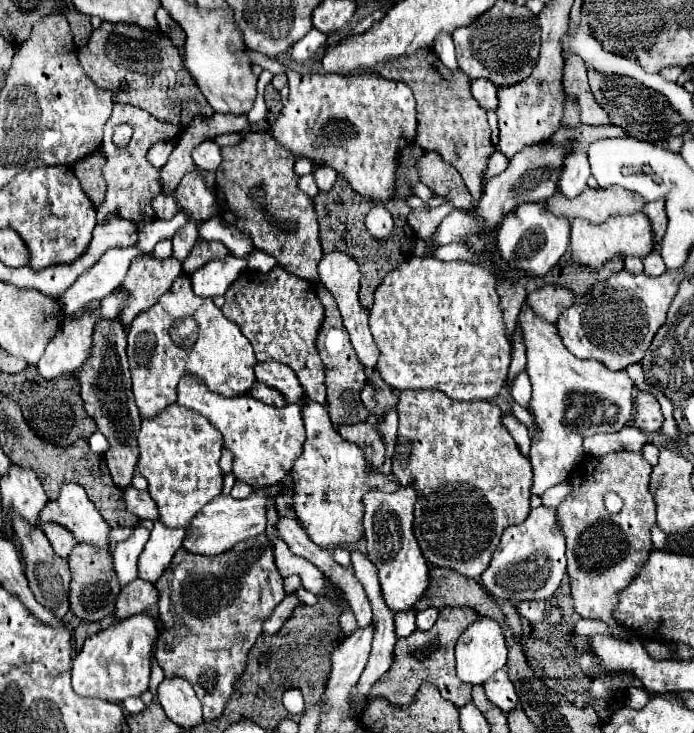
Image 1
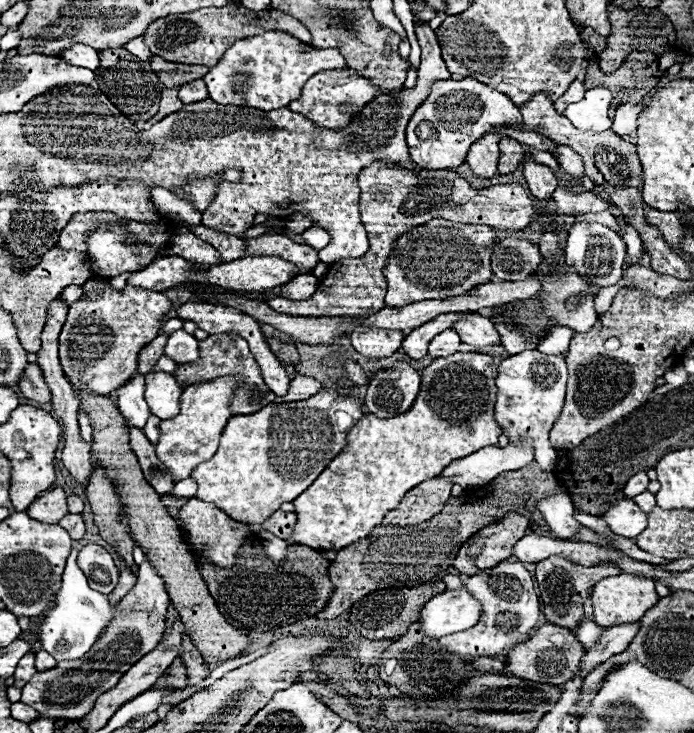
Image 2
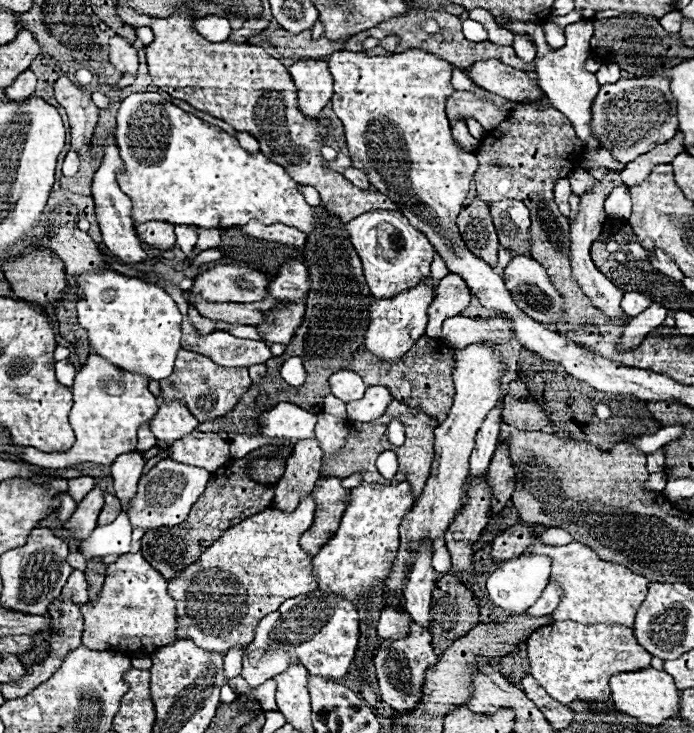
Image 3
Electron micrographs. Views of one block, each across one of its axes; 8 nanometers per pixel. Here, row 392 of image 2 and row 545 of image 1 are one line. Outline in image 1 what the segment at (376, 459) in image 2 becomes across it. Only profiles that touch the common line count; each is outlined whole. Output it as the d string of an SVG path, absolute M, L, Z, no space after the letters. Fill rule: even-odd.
M404 390L400 392L398 414L398 448L392 460L392 472L402 486L416 488L418 502L414 512L414 536L418 546L432 566L450 568L466 578L478 580L488 568L490 556L496 550L504 528L524 522L530 512L530 460L520 454L514 438L500 424L500 408L486 400L458 402L436 390ZM404 444L412 446L406 464L400 462L406 452Z

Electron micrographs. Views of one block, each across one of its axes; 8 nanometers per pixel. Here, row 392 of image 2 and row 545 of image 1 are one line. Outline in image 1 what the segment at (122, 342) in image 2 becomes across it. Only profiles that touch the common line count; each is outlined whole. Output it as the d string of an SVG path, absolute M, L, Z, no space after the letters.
M64 484L56 500L46 502L40 512L40 522L58 522L68 528L78 542L88 542L98 548L110 548L110 526L88 500L80 484Z

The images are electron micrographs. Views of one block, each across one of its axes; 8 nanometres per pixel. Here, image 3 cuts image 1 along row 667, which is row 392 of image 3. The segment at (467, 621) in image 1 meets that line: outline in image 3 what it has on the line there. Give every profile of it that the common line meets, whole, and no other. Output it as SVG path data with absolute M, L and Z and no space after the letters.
M426 334L400 358L398 362L390 364L386 360L380 360L368 352L354 354L354 360L350 364L350 370L360 374L368 386L386 386L390 394L400 400L406 406L424 410L430 418L444 422L448 416L448 410L452 408L454 400L454 382L452 382L452 370L454 370L454 354L452 348L440 340L440 338L428 338Z

